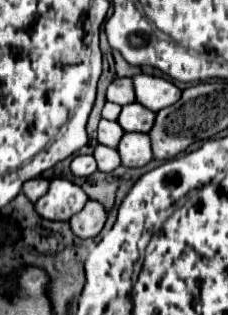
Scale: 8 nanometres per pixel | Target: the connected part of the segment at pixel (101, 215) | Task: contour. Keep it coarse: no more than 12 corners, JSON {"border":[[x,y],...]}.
{"border":[[97,201],[71,217],[69,225],[81,239],[99,235],[107,211]]}

